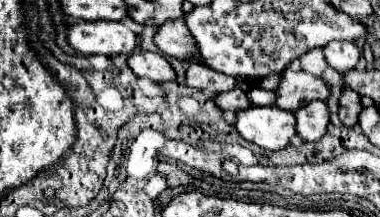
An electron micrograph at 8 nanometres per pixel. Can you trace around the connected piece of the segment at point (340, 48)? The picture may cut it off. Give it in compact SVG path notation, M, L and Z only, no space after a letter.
M331 41L325 45L325 59L339 73L353 71L359 63L359 57L361 51L351 41Z

